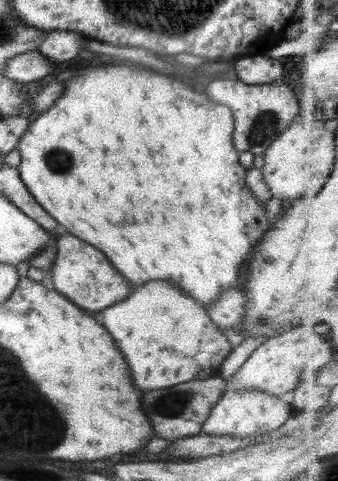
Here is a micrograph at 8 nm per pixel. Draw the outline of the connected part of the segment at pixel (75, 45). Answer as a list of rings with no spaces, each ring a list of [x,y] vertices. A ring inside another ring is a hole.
[[[51,30],[37,48],[52,62],[66,62],[84,50],[84,35],[69,30]]]

